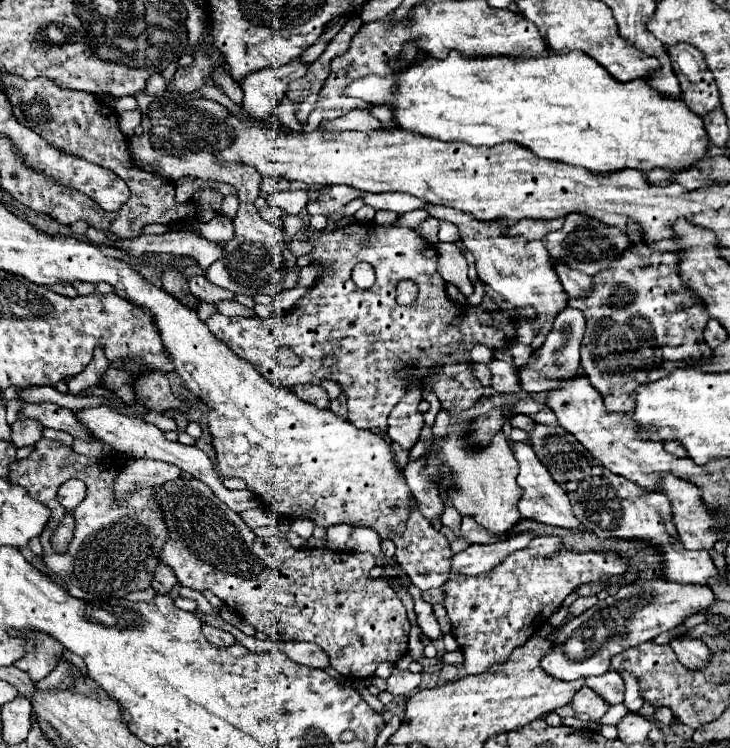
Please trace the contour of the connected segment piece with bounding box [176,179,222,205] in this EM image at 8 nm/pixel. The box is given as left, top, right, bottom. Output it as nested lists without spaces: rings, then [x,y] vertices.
[[[180,179],[176,183],[176,201],[182,205],[188,199],[192,199],[192,193],[196,193],[198,189],[204,189],[204,187],[214,187],[220,191],[222,183],[202,183],[202,181],[194,181],[194,179]]]

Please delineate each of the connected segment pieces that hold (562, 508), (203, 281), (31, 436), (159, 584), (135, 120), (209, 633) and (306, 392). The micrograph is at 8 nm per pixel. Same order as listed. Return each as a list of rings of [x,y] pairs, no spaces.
[[[512,443],[512,453],[514,453],[514,457],[520,465],[518,485],[524,489],[524,495],[518,501],[518,509],[520,509],[522,517],[532,519],[532,521],[540,521],[540,523],[546,523],[546,525],[554,525],[554,527],[580,529],[578,519],[574,519],[574,515],[572,515],[570,501],[566,499],[566,491],[562,491],[562,487],[558,487],[558,483],[554,483],[554,479],[546,471],[546,467],[538,461],[532,447],[526,445],[526,443]]]
[[[192,277],[192,279],[188,281],[188,285],[190,285],[190,293],[192,293],[194,297],[198,297],[200,301],[206,301],[206,303],[218,305],[220,301],[234,299],[234,293],[212,285],[206,277]]]
[[[26,419],[24,423],[12,423],[12,435],[10,435],[10,443],[16,447],[28,447],[34,445],[40,437],[42,437],[42,425],[34,423],[32,419]]]
[[[158,565],[158,571],[154,571],[154,581],[152,581],[152,589],[160,595],[166,595],[174,589],[174,585],[178,583],[174,571],[168,565]]]
[[[124,111],[124,113],[120,113],[118,125],[120,125],[120,131],[126,137],[132,137],[134,129],[140,125],[140,111]]]
[[[204,625],[202,627],[202,633],[204,633],[204,637],[212,643],[212,645],[216,645],[216,647],[230,647],[230,645],[234,645],[236,643],[236,639],[230,635],[230,633],[226,633],[226,631],[218,631],[216,627],[208,627],[208,625]]]
[[[294,385],[294,387],[290,387],[290,391],[294,395],[298,395],[302,401],[312,403],[312,405],[316,405],[320,409],[330,407],[330,399],[328,399],[326,391],[320,385]]]

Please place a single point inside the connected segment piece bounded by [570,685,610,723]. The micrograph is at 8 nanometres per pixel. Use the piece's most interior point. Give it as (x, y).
(585, 701)

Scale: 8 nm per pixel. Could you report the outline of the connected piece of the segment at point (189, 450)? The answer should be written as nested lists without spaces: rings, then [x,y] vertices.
[[[100,405],[100,407],[94,407],[94,409],[80,409],[80,411],[74,411],[74,415],[76,415],[78,423],[84,425],[86,431],[88,431],[92,437],[100,439],[102,443],[110,445],[112,449],[116,449],[116,451],[120,451],[120,453],[126,453],[126,455],[136,457],[136,459],[138,459],[138,457],[146,457],[146,459],[158,459],[158,461],[166,461],[166,463],[178,465],[182,471],[190,473],[194,479],[206,483],[206,485],[212,489],[212,493],[214,493],[222,503],[226,503],[232,511],[242,513],[242,511],[246,511],[246,509],[260,507],[260,501],[258,501],[258,497],[256,497],[252,491],[248,491],[248,489],[244,489],[244,491],[230,491],[230,489],[226,489],[226,487],[222,485],[222,481],[220,481],[216,469],[214,469],[214,463],[208,459],[208,455],[206,455],[202,449],[168,441],[168,439],[164,437],[164,433],[162,433],[156,425],[150,425],[150,423],[146,423],[146,421],[142,421],[142,419],[136,419],[136,417],[122,415],[122,413],[118,413],[118,411],[114,411],[114,409],[106,407],[106,405]]]

